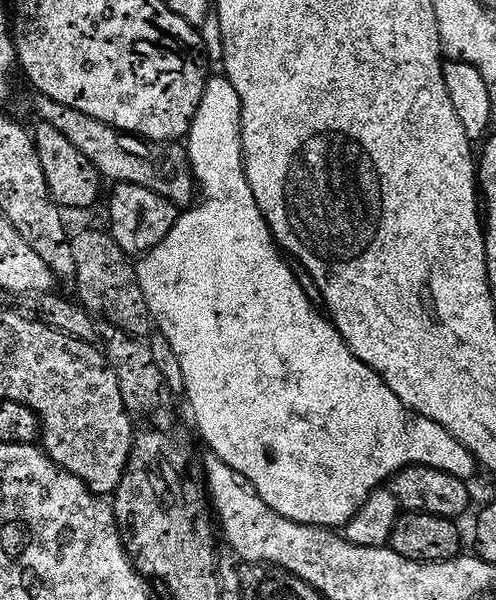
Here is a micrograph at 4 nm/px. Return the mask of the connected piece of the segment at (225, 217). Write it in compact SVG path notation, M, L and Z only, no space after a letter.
M210 76L206 80L203 99L199 103L199 111L195 111L195 119L191 123L191 131L187 138L187 152L189 165L193 168L193 176L199 186L200 196L201 193L205 196L205 202L202 205L197 203L186 208L178 216L167 239L163 239L156 247L150 248L146 252L149 254L139 261L137 278L149 304L149 311L154 322L161 324L162 321L165 324L165 326L160 326L159 331L167 337L167 342L171 343L172 350L178 356L186 384L186 398L195 407L195 413L200 418L199 437L209 444L208 452L223 459L227 467L237 472L257 492L259 499L267 503L267 507L271 507L276 513L295 523L314 527L348 525L351 518L358 513L363 503L375 490L382 488L391 477L409 466L422 466L448 473L464 481L470 480L469 477L474 475L475 467L477 468L477 460L470 450L455 440L441 424L434 421L424 420L421 434L417 428L409 426L410 414L395 395L395 391L387 387L387 383L374 369L367 367L358 359L351 351L349 344L341 338L340 331L333 326L332 320L320 308L317 310L309 302L304 287L297 282L296 275L289 270L290 262L283 256L273 232L269 230L269 225L265 222L265 216L261 214L259 203L251 191L251 183L245 174L245 159L241 147L241 100L239 91L235 91L228 77Z

